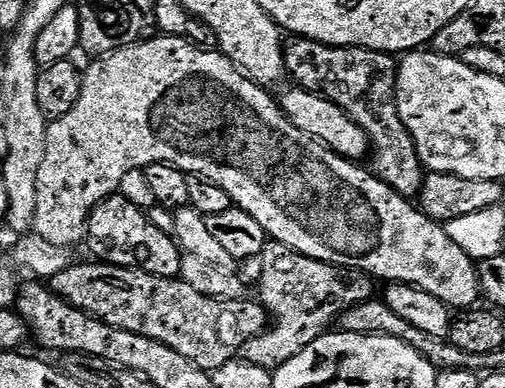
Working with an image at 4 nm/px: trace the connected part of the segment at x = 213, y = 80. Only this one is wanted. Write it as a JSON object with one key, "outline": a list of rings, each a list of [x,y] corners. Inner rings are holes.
{"outline":[[[158,36],[159,38],[144,37],[131,46],[122,46],[112,54],[105,54],[94,59],[95,62],[88,68],[87,74],[82,75],[79,83],[79,94],[75,103],[71,105],[61,117],[54,119],[46,127],[41,138],[41,153],[37,158],[37,169],[33,174],[33,186],[36,191],[43,190],[45,197],[51,201],[55,210],[63,210],[63,222],[71,230],[82,231],[87,225],[87,215],[105,198],[110,198],[116,193],[119,181],[131,170],[138,170],[151,166],[154,162],[164,162],[166,166],[176,166],[184,175],[194,176],[204,183],[216,186],[231,197],[232,203],[238,209],[244,210],[255,223],[263,229],[264,235],[270,241],[279,242],[299,254],[309,256],[313,260],[328,262],[330,266],[346,268],[351,272],[362,272],[372,279],[380,278],[383,284],[398,284],[401,286],[415,286],[421,292],[429,292],[437,301],[443,302],[449,308],[471,308],[480,301],[481,293],[477,281],[477,266],[473,259],[449,239],[444,227],[427,217],[422,210],[411,206],[406,197],[388,186],[386,181],[374,178],[362,170],[362,165],[356,164],[352,159],[343,158],[332,150],[310,138],[298,133],[294,126],[287,121],[280,103],[270,98],[266,89],[260,88],[254,82],[243,77],[232,62],[228,62],[222,54],[214,49],[203,50],[202,45],[188,41],[181,37]]]}

